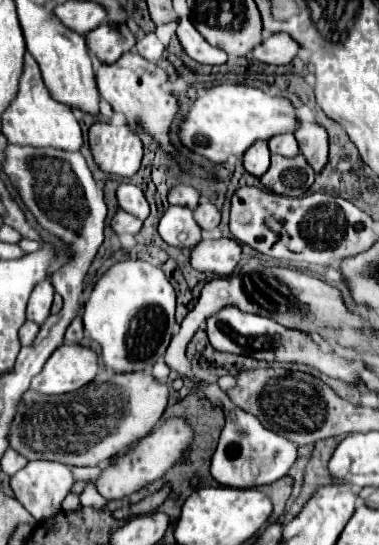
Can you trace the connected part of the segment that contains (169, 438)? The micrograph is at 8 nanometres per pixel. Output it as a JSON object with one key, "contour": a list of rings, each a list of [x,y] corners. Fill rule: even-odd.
{"contour":[[[179,416],[165,418],[163,422],[155,426],[155,430],[151,430],[151,434],[137,440],[137,444],[127,454],[115,458],[111,464],[101,468],[101,474],[95,480],[97,492],[103,494],[103,498],[109,502],[131,496],[133,492],[159,480],[169,468],[173,468],[189,450],[189,446],[193,444],[193,438],[195,438],[195,432],[185,418],[179,418]]]}

